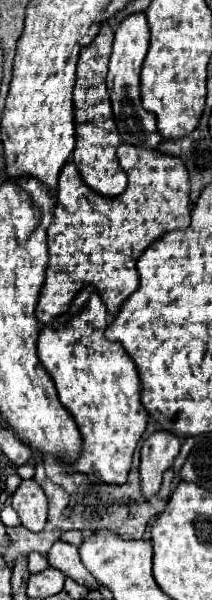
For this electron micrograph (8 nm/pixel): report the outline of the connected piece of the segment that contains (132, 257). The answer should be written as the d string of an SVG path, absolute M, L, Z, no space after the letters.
M121 143L119 161L127 173L129 185L119 197L103 197L89 189L79 173L69 177L71 161L61 169L57 187L57 205L47 229L49 267L47 279L37 303L37 319L51 325L55 317L65 315L77 293L85 285L97 287L107 311L117 315L121 305L137 291L139 273L135 269L143 251L165 233L187 229L191 225L189 175L181 157L165 155L155 149Z

